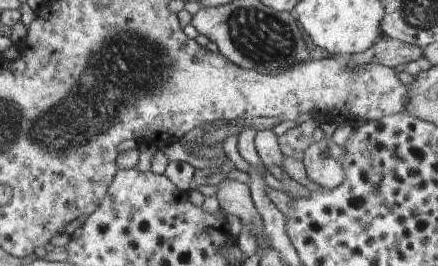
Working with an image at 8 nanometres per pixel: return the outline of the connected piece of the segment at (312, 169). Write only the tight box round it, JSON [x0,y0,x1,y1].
[304,139,347,190]

